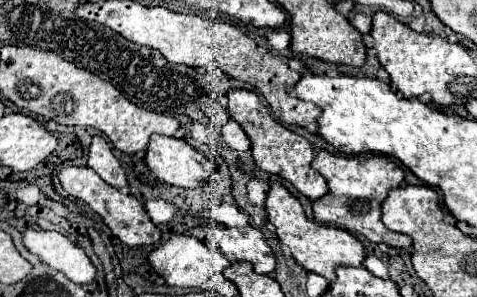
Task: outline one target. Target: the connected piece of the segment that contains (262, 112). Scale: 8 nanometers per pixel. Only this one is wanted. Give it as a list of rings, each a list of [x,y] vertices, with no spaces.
[[[233,88],[233,90],[227,92],[227,98],[229,98],[229,116],[235,122],[239,122],[241,128],[247,132],[247,136],[251,140],[253,160],[263,172],[277,174],[277,176],[289,180],[309,200],[319,200],[321,196],[327,194],[325,178],[311,168],[313,148],[303,136],[291,132],[289,128],[285,128],[283,124],[273,120],[273,116],[269,114],[267,106],[259,100],[259,96],[255,92]]]

